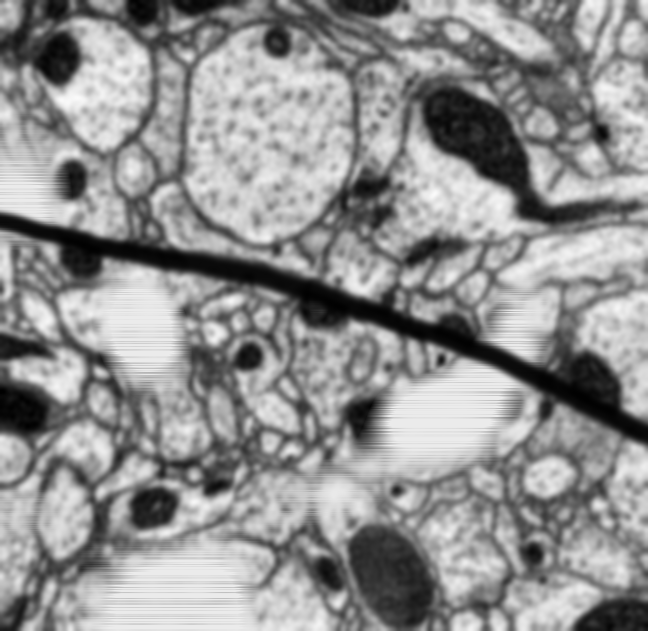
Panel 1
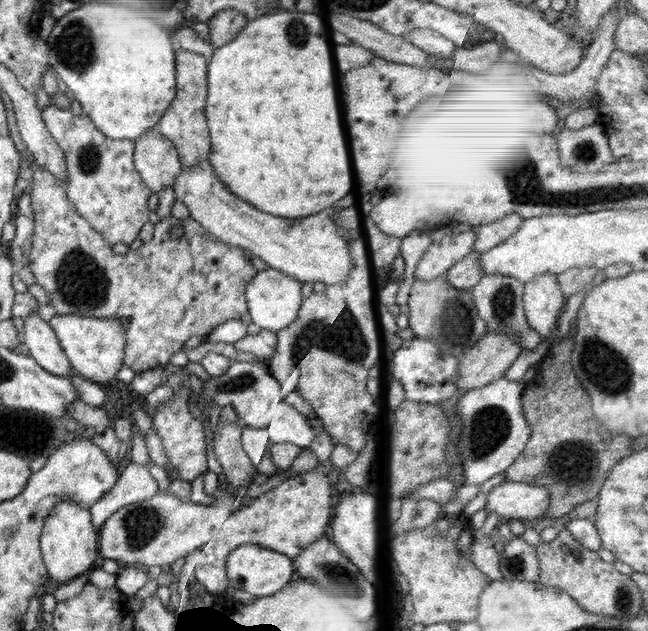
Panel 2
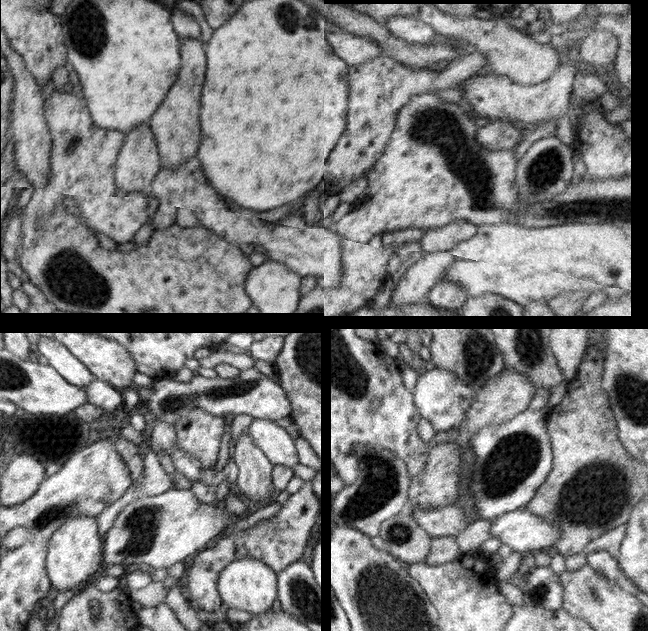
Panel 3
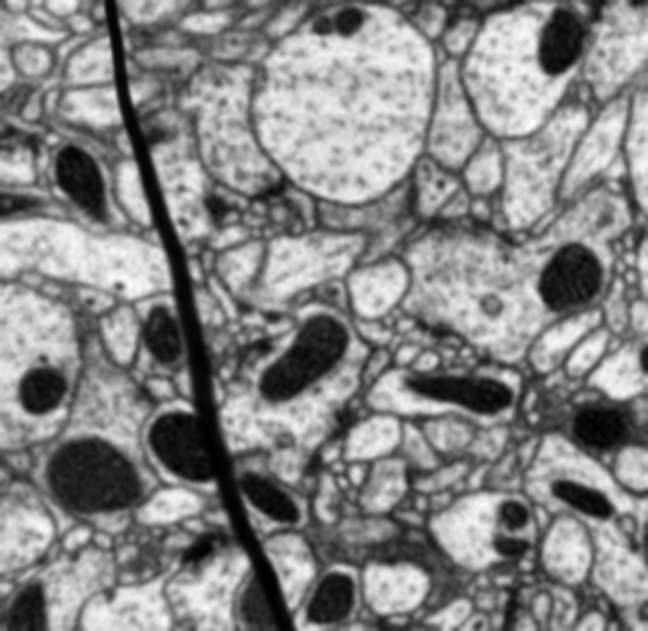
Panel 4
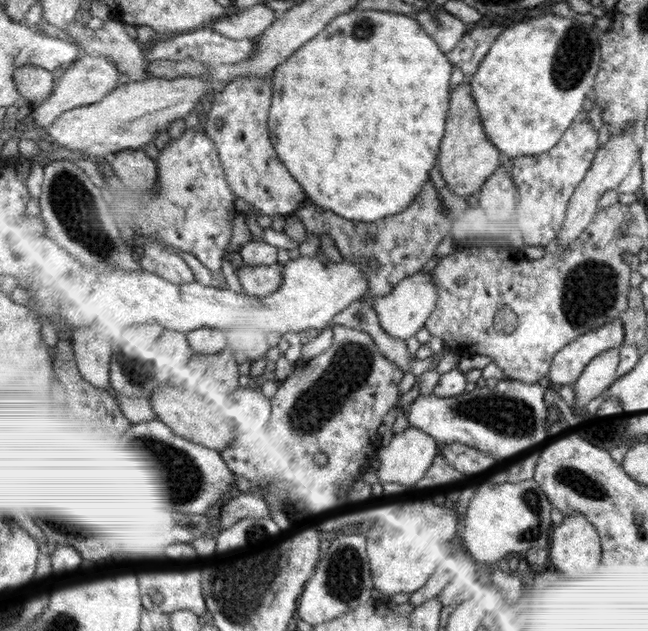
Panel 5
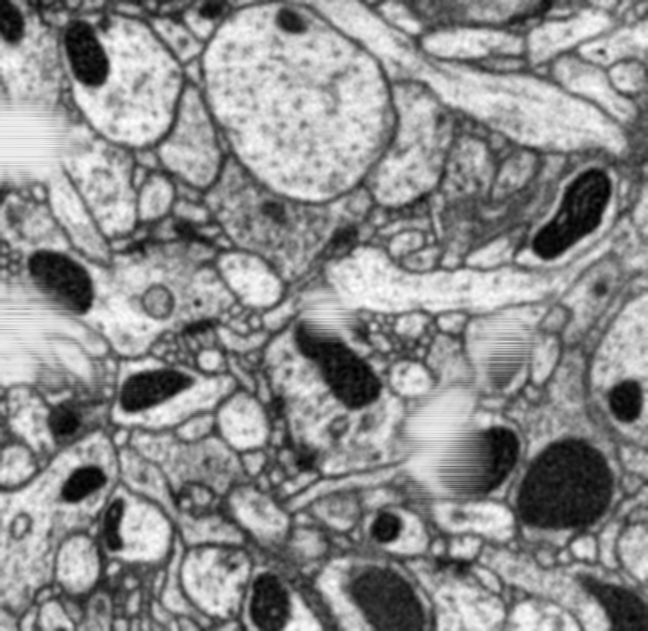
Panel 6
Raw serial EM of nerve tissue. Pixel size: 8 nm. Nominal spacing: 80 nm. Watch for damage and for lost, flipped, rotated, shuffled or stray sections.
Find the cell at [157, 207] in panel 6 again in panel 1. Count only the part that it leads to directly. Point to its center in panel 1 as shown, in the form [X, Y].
[135, 174]

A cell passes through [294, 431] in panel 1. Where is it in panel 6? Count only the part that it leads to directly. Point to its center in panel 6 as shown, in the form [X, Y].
[242, 422]

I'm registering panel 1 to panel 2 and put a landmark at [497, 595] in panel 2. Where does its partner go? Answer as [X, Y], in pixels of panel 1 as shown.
[518, 581]

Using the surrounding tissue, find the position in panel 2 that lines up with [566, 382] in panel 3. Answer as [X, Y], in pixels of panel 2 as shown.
[540, 358]

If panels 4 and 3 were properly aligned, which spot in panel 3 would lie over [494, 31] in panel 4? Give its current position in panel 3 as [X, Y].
[155, 21]

